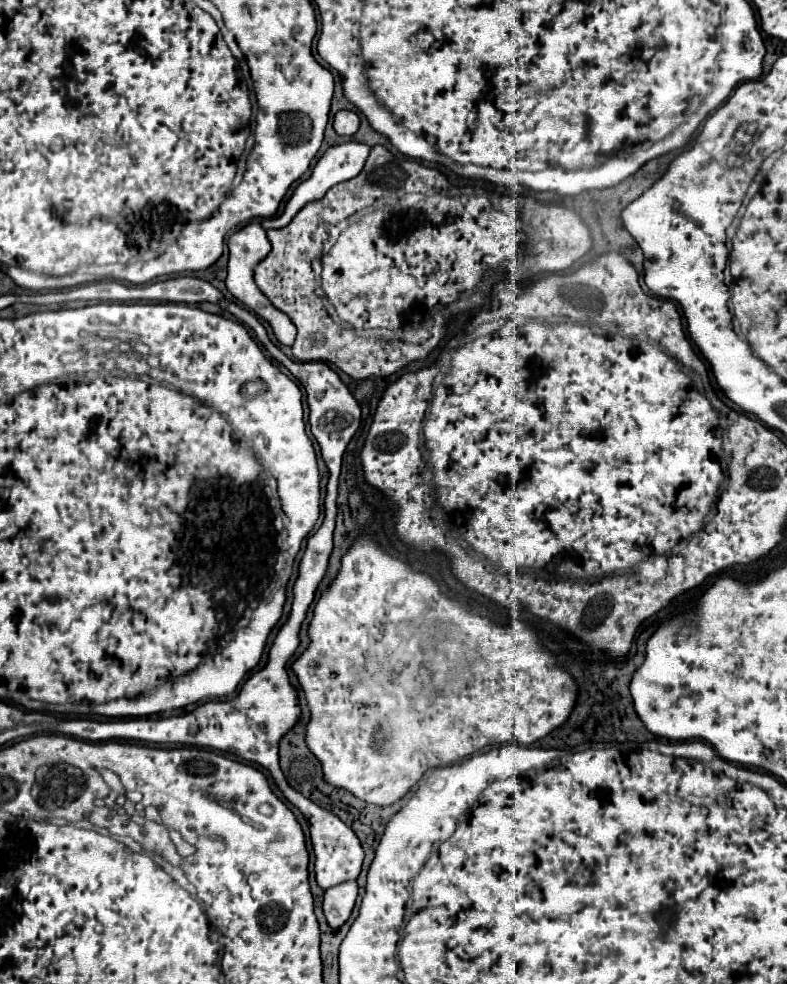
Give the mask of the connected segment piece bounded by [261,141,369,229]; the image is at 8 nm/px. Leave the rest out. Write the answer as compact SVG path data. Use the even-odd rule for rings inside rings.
M349 141L349 143L343 143L343 145L337 145L337 147L329 147L327 153L317 161L317 165L313 167L313 173L309 179L305 179L291 195L291 199L287 201L285 205L285 211L281 217L273 217L273 219L267 219L267 221L261 221L261 227L263 229L281 229L285 225L291 223L291 219L311 201L319 201L323 199L323 195L337 183L341 181L349 181L353 177L357 177L367 161L367 155L369 155L369 147L363 145L363 143L355 143L355 141Z

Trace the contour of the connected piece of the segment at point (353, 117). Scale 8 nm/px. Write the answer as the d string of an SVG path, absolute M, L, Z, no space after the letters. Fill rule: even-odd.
M339 111L339 113L335 115L333 129L335 129L339 135L345 135L345 137L355 135L357 129L359 129L359 115L353 113L353 111Z

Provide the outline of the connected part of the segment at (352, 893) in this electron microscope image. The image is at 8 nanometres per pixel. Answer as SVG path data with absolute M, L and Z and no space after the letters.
M347 881L325 891L323 913L331 929L339 929L341 925L345 925L345 921L351 917L351 911L355 907L355 899L357 899L355 881Z

